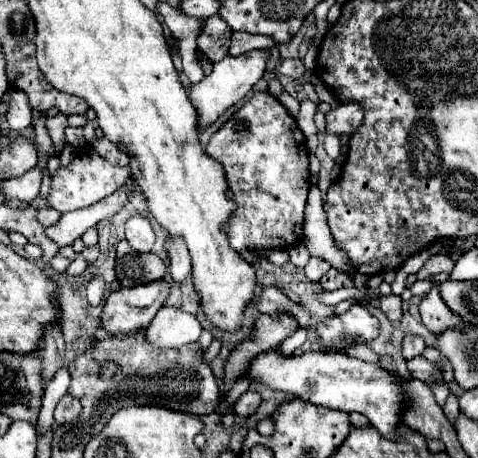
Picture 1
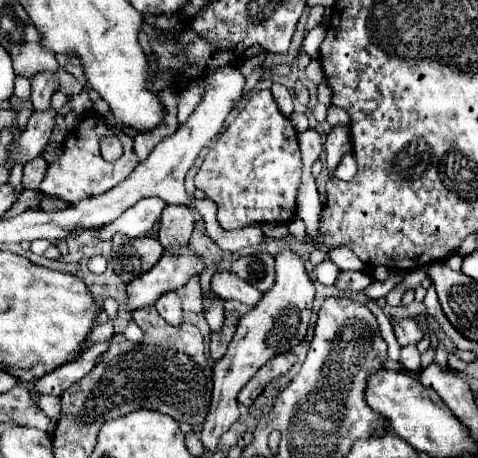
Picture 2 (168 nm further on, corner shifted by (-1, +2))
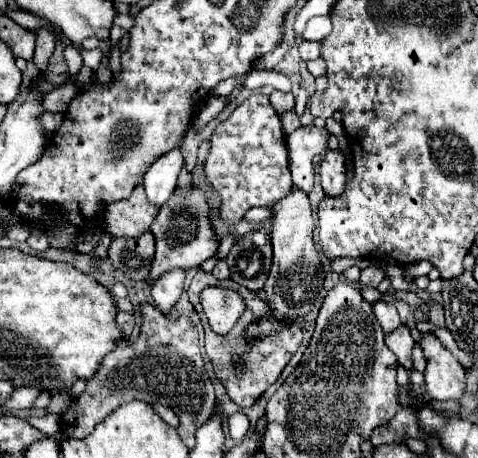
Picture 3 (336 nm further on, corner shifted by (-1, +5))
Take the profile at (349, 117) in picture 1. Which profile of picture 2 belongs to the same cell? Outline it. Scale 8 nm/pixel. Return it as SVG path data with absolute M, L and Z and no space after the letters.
M334 125L332 131L326 137L326 155L328 155L326 163L328 163L330 175L334 173L334 167L338 165L338 161L342 159L342 155L348 153L350 149L352 149L350 129L344 127L344 125Z

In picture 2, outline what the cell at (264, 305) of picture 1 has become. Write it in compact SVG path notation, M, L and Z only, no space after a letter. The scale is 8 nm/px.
M216 273L212 277L212 289L222 299L236 299L236 301L250 305L250 307L256 307L258 301L262 299L262 295L264 295L262 291L244 283L240 277L236 277L232 273Z

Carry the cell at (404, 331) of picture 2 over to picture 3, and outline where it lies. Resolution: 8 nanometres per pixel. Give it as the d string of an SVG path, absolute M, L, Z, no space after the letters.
M376 302L372 308L374 308L374 316L376 316L378 324L382 326L384 334L394 332L402 324L400 316L398 316L398 312L396 312L396 308L392 304L388 304L388 302Z

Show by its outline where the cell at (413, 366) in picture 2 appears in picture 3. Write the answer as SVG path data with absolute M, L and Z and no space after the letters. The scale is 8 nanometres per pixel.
M400 326L400 328L396 328L396 332L390 332L384 342L398 356L400 366L404 366L406 370L410 370L412 368L410 354L412 354L412 348L416 346L414 338L410 336L410 330L406 326Z

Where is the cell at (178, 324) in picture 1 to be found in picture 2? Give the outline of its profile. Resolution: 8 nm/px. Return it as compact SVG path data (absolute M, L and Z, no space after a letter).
M174 291L162 295L154 307L166 323L170 323L172 327L182 327L182 323L184 323L182 305L180 305L180 297Z

